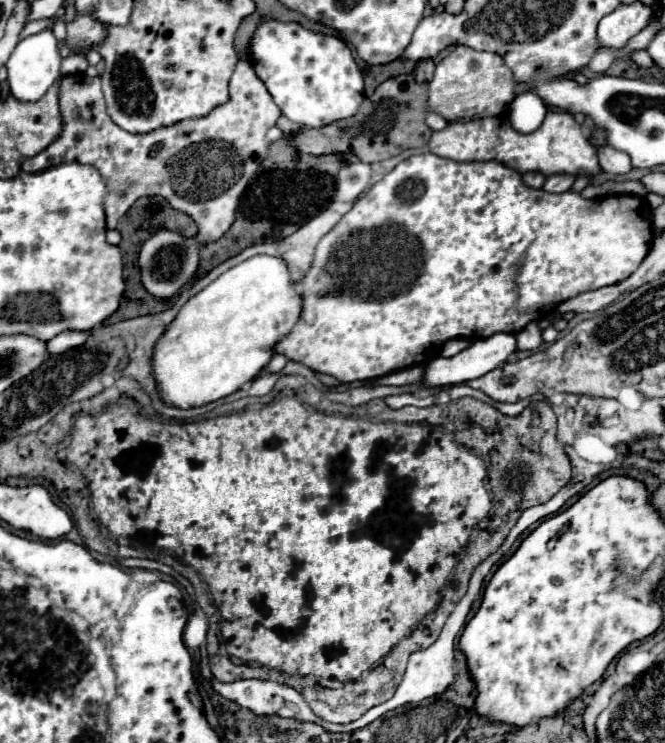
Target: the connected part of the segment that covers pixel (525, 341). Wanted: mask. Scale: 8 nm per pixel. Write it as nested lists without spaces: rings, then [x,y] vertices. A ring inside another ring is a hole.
[[[529,323],[521,333],[517,333],[517,347],[519,349],[537,349],[543,343],[541,339],[541,329],[537,323]]]

